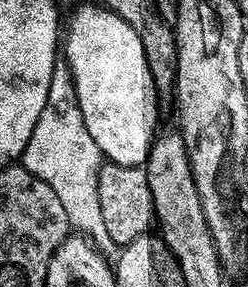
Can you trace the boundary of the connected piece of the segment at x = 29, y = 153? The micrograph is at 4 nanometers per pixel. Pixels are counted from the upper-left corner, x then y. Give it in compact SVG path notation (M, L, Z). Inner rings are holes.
M57 62L50 77L50 93L46 93L46 105L38 116L38 125L34 125L34 133L30 133L30 141L22 156L22 166L34 173L38 181L46 181L46 185L54 189L58 201L62 201L62 209L66 209L69 224L79 234L87 237L93 247L108 253L108 250L113 250L114 244L102 221L102 205L98 205L101 162L98 145L94 145L94 137L90 137L90 129L86 129L86 121L82 121L82 109L78 109L78 97L68 64Z

